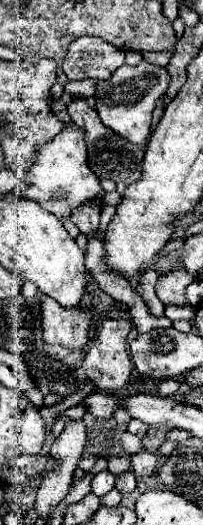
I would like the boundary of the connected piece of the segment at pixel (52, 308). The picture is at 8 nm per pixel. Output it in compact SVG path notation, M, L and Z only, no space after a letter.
M41 296L41 326L43 340L63 344L71 350L83 348L89 340L93 314L81 306L63 308L49 296Z

